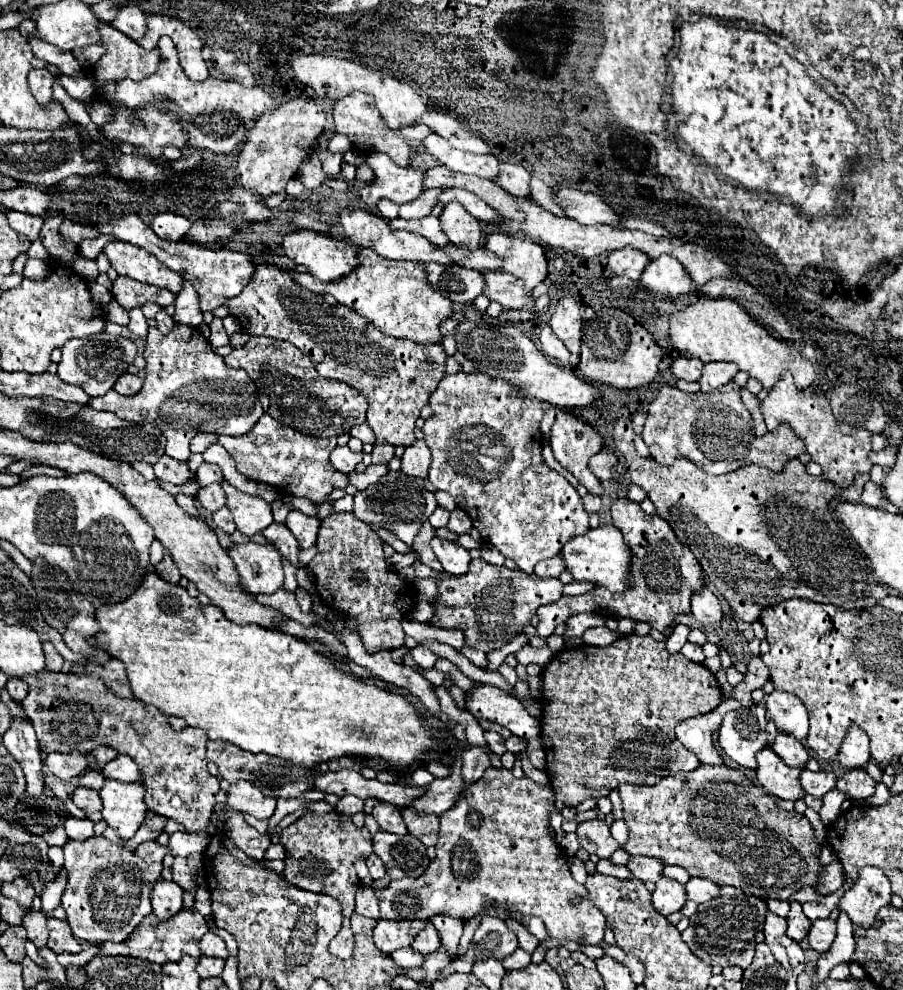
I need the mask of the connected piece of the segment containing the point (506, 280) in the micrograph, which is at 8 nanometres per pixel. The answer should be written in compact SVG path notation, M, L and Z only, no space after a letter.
M485 272L485 290L483 294L493 300L499 302L503 308L527 308L535 304L535 296L531 290L525 290L523 280L515 278L509 272Z

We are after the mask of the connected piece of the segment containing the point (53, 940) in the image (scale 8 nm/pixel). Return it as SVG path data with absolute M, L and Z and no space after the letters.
M49 918L47 920L47 927L49 929L49 939L47 946L55 952L81 952L81 944L73 938L73 934L68 922L65 920L55 920Z

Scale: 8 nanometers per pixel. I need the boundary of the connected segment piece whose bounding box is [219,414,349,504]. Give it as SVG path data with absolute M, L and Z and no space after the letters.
M263 414L255 428L243 436L219 436L219 444L235 458L237 470L253 482L265 482L279 488L287 496L303 496L313 504L323 504L335 488L347 488L349 478L343 472L335 472L329 462L331 450L337 446L335 438L313 438L299 434L297 430L279 424L269 414Z

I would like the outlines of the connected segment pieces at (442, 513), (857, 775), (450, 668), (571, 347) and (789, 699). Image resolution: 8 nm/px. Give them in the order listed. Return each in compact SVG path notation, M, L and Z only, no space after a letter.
M437 506L437 510L429 516L429 524L433 528L445 528L447 522L449 522L449 510L445 510L445 508Z
M857 768L857 770L845 772L837 780L837 790L845 792L851 800L865 800L865 798L873 796L875 784L877 782L863 768Z
M439 658L437 660L437 666L435 666L437 670L441 670L445 676L449 676L453 682L455 682L455 686L459 686L465 694L469 694L469 692L473 692L475 688L477 688L477 682L473 682L473 680L469 680L455 664L451 664L449 660L445 660L445 658Z
M565 294L557 302L549 324L551 324L553 332L557 334L557 338L563 340L567 350L571 354L579 354L583 320L581 320L581 314L579 314L579 304L575 302L575 298L571 294Z
M773 690L765 698L765 706L767 706L769 718L775 720L777 730L787 732L801 742L807 738L809 714L807 714L807 708L803 706L803 702L795 694L783 692L783 690Z

